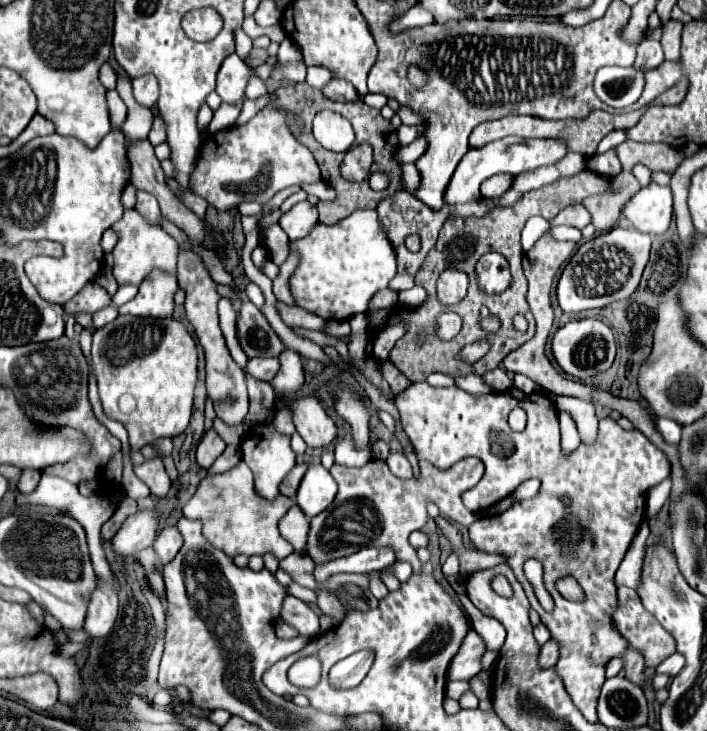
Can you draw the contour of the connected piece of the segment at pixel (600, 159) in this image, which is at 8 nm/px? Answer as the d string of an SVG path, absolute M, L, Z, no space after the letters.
M613 149L607 151L607 153L603 153L603 155L591 157L591 159L587 161L587 165L589 165L591 169L595 169L595 171L599 171L599 173L605 173L605 175L611 175L611 177L615 177L615 175L621 173L621 163L619 163L619 159L617 159L617 155L615 155Z

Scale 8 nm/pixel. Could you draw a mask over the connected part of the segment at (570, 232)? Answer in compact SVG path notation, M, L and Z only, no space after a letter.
M561 225L561 227L551 227L551 229L549 229L549 235L551 235L553 239L557 239L557 241L579 241L579 239L581 239L581 231L579 231L579 229L575 229L575 227L565 227L565 225Z

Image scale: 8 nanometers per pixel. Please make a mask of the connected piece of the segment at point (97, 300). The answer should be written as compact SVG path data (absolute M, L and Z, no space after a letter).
M97 283L87 285L83 291L79 291L79 295L75 299L71 299L71 303L65 305L65 313L77 317L79 313L89 313L93 315L95 311L103 309L111 305L111 297L107 295L107 291L103 287L99 287Z

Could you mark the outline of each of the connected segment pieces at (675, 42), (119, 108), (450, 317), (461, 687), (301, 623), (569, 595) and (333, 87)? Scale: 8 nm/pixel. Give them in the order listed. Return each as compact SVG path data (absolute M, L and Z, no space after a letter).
M667 21L663 25L663 35L661 35L661 45L665 51L665 59L677 59L679 57L679 47L681 47L681 33L683 31L683 23L681 21Z
M109 91L107 93L107 103L109 103L109 109L111 109L111 123L113 123L113 127L121 127L123 121L125 121L125 115L127 115L127 107L121 101L119 93L117 91Z
M443 313L437 317L437 337L441 341L453 339L461 331L461 317L457 313Z
M449 681L447 687L445 687L445 695L451 697L451 699L459 699L463 693L467 693L471 687L469 687L469 681Z
M289 595L284 599L280 616L285 619L285 623L309 639L313 639L320 629L319 616L307 603L294 596Z
M561 579L561 581L557 583L557 587L559 587L559 591L564 593L564 597L568 600L581 601L584 597L581 587L575 585L573 579Z
M333 79L333 81L329 81L321 89L321 93L327 99L331 99L331 101L355 101L355 99L359 99L355 87L351 87L351 83L347 83L345 79Z

